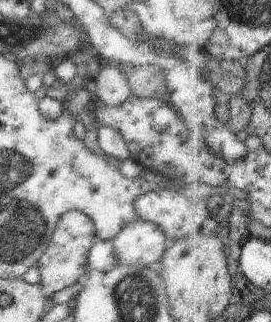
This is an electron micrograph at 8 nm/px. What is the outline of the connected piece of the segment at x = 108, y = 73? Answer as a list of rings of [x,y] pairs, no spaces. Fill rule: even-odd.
[[[101,65],[91,87],[94,96],[109,107],[120,107],[131,95],[129,76],[117,66]]]

